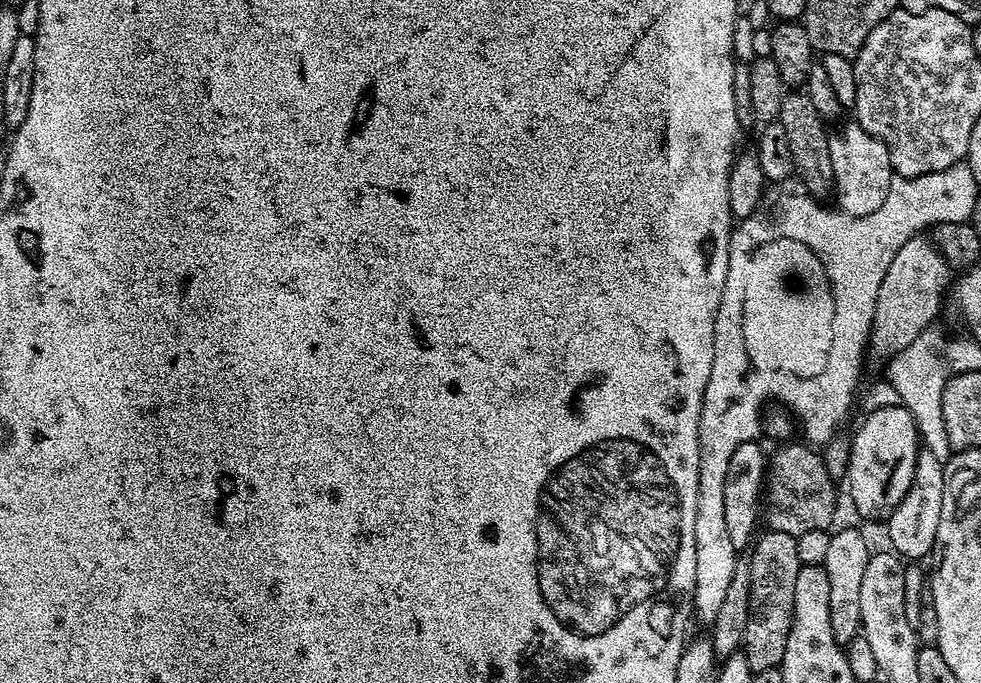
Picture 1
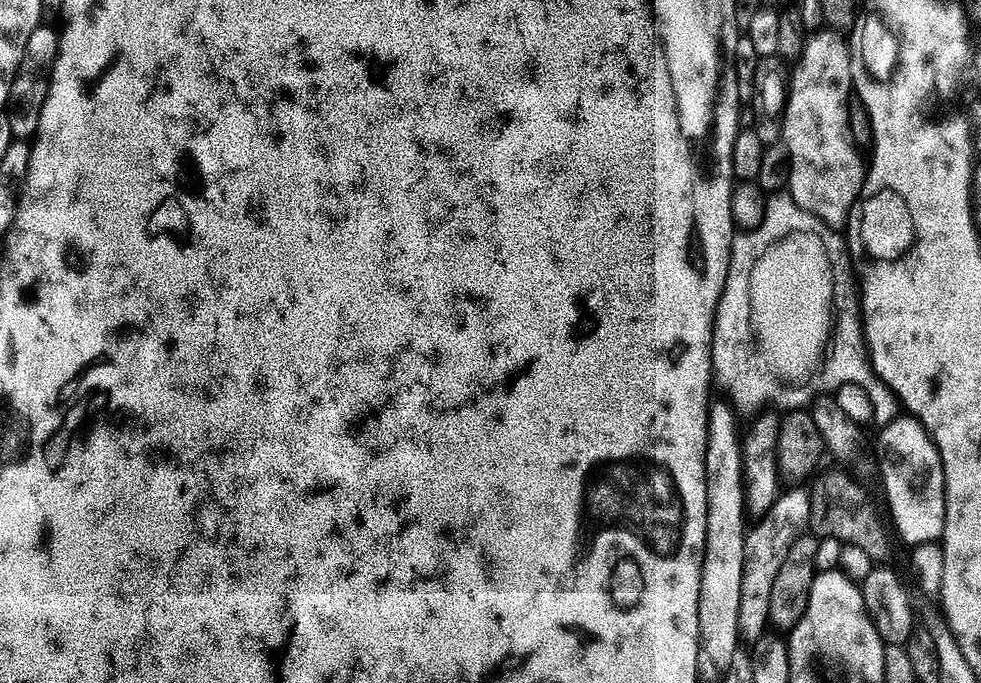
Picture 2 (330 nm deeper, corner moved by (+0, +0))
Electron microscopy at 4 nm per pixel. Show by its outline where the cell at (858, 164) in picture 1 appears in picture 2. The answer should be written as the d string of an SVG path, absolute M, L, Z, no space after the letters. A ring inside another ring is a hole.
M840 32L835 36L818 36L811 33L804 41L804 51L798 59L804 64L804 76L816 76L816 84L808 88L800 76L790 76L788 101L784 104L782 117L782 143L788 152L788 182L787 195L802 210L814 214L827 224L829 228L843 229L848 222L852 207L860 199L860 191L864 185L866 160L861 149L857 148L850 134L848 121L848 101L852 91L852 58L850 44Z

